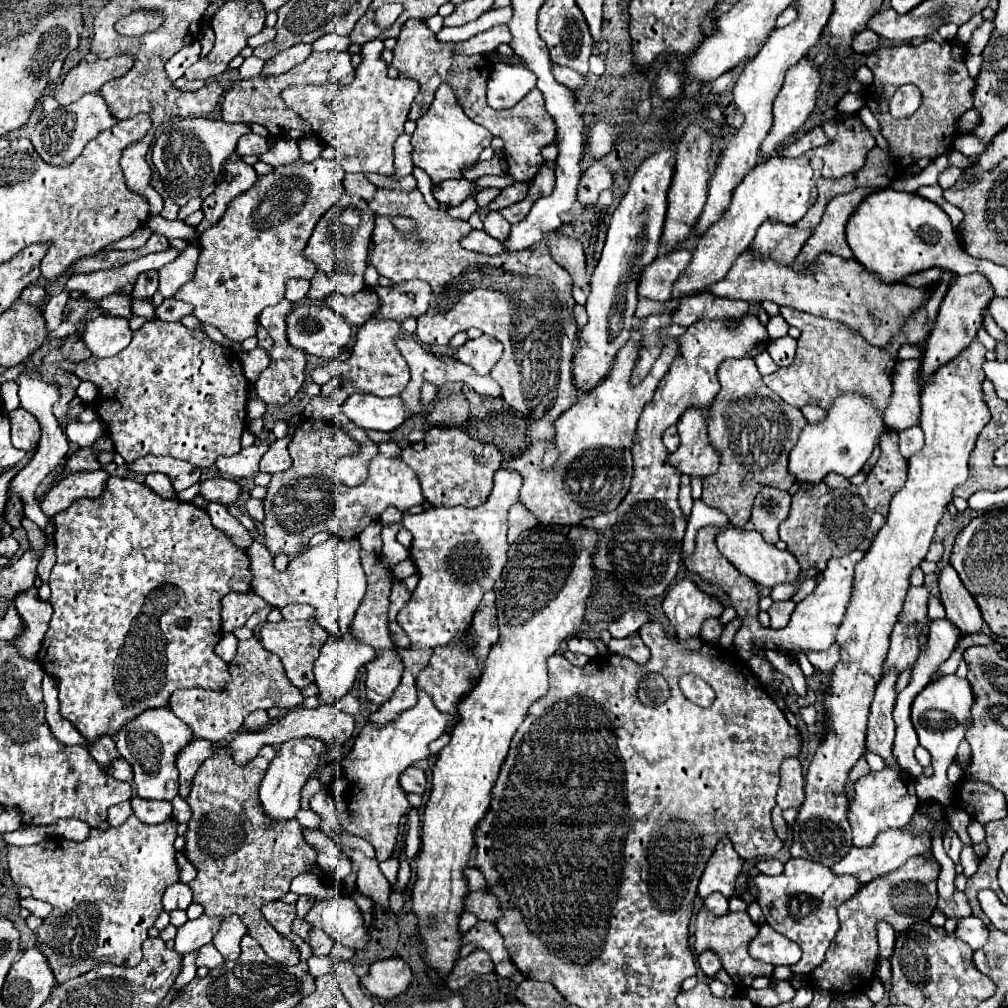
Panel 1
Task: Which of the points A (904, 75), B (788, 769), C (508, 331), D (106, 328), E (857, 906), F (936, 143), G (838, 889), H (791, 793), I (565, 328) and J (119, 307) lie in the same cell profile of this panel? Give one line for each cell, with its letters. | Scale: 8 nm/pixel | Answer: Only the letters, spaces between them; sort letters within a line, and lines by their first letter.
A F
B H
C I
D
E
G
J

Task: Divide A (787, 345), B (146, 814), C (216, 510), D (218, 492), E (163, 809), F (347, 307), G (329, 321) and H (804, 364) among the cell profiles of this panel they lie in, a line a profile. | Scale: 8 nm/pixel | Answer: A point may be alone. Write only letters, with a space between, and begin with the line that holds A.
A
B E
C
D
F
G
H

